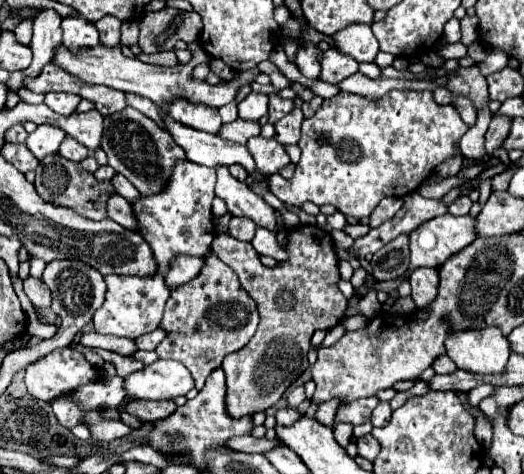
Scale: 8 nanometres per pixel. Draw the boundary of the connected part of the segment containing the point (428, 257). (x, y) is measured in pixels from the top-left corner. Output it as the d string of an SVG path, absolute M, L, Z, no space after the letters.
M443 215L419 225L411 233L411 269L441 267L447 257L459 253L477 239L475 217Z

